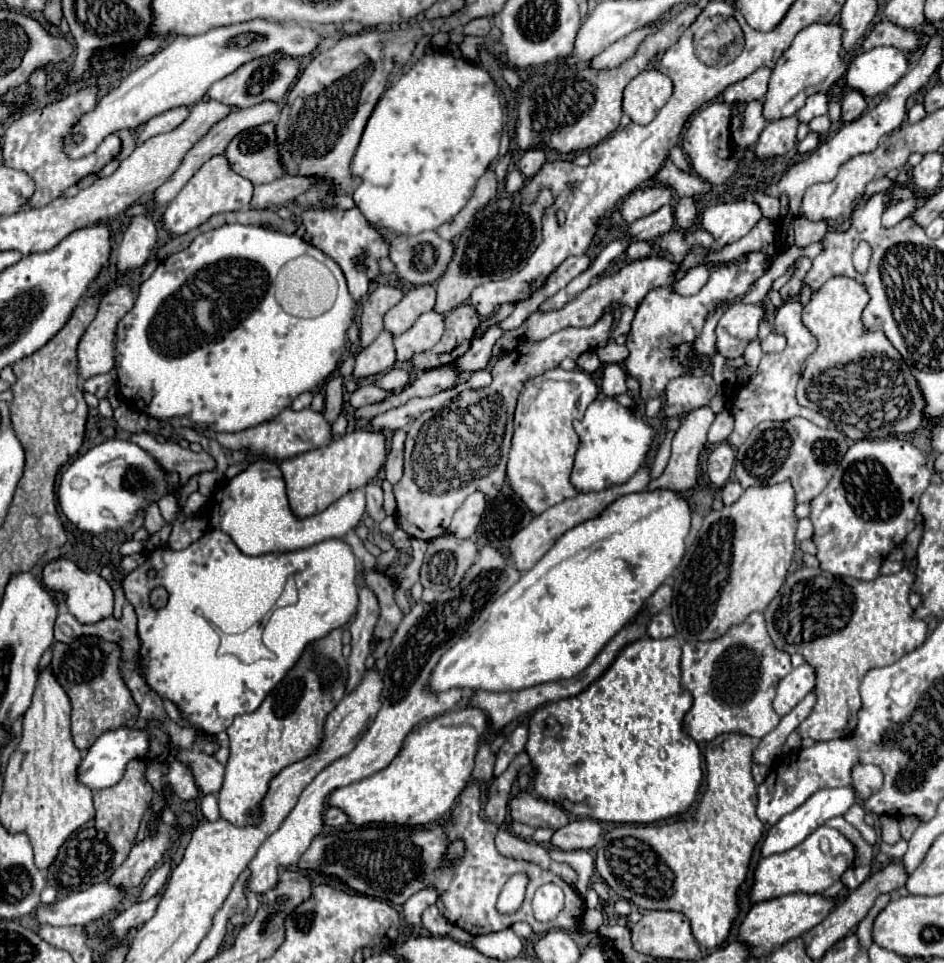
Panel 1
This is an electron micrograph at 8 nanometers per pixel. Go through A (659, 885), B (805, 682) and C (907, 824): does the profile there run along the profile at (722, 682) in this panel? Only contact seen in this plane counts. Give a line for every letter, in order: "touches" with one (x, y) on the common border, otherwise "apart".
A: touches (734, 731)
B: touches (775, 694)
C: apart

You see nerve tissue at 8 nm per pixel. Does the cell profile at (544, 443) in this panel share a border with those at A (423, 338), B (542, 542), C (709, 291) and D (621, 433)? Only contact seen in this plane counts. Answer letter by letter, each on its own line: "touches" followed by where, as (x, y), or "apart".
A: apart
B: touches (555, 504)
C: apart
D: touches (578, 444)

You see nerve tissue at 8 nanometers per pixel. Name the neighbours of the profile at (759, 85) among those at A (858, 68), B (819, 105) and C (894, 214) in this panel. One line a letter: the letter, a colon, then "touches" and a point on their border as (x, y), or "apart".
A: apart
B: apart
C: apart

